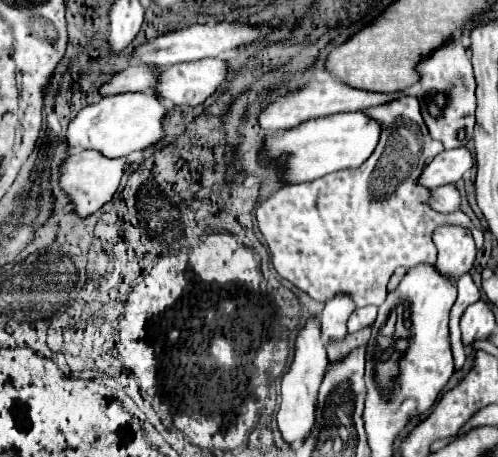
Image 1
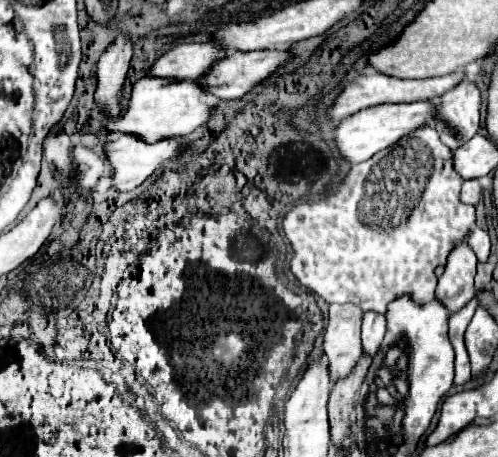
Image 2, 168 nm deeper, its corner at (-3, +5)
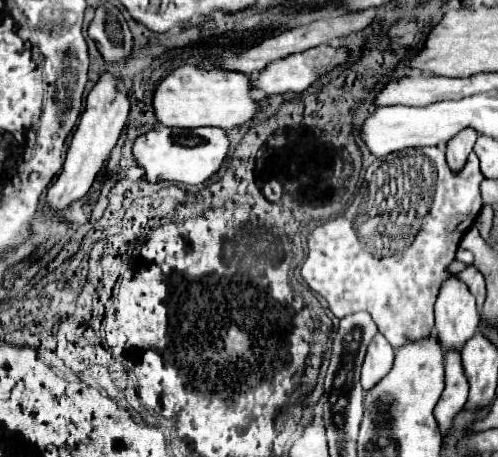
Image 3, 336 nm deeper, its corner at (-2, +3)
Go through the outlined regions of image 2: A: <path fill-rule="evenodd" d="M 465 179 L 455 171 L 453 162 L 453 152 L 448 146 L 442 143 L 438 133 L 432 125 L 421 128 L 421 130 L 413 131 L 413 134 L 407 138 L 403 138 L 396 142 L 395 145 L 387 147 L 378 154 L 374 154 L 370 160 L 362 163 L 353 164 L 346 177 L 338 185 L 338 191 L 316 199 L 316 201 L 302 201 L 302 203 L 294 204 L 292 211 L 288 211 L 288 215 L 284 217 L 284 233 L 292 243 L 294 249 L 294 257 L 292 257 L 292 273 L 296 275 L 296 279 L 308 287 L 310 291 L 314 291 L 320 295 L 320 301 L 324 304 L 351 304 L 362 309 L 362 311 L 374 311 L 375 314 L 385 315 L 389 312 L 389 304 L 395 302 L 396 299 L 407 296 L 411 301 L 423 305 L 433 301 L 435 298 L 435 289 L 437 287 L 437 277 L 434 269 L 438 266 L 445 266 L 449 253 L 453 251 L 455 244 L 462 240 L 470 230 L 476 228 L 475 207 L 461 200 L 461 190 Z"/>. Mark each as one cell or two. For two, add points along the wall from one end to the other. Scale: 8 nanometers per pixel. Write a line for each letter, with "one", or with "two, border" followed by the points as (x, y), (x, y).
A: one

